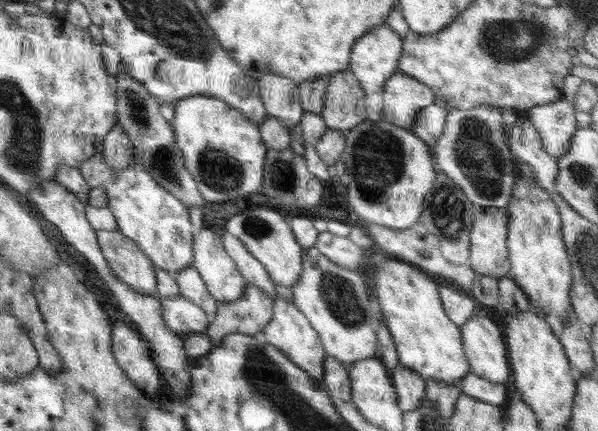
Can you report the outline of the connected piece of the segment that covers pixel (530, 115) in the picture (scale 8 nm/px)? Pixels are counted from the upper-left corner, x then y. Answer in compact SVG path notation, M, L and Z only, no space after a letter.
M565 96L549 104L536 104L525 114L529 123L538 130L546 153L558 159L568 151L571 137L579 127L573 105Z

